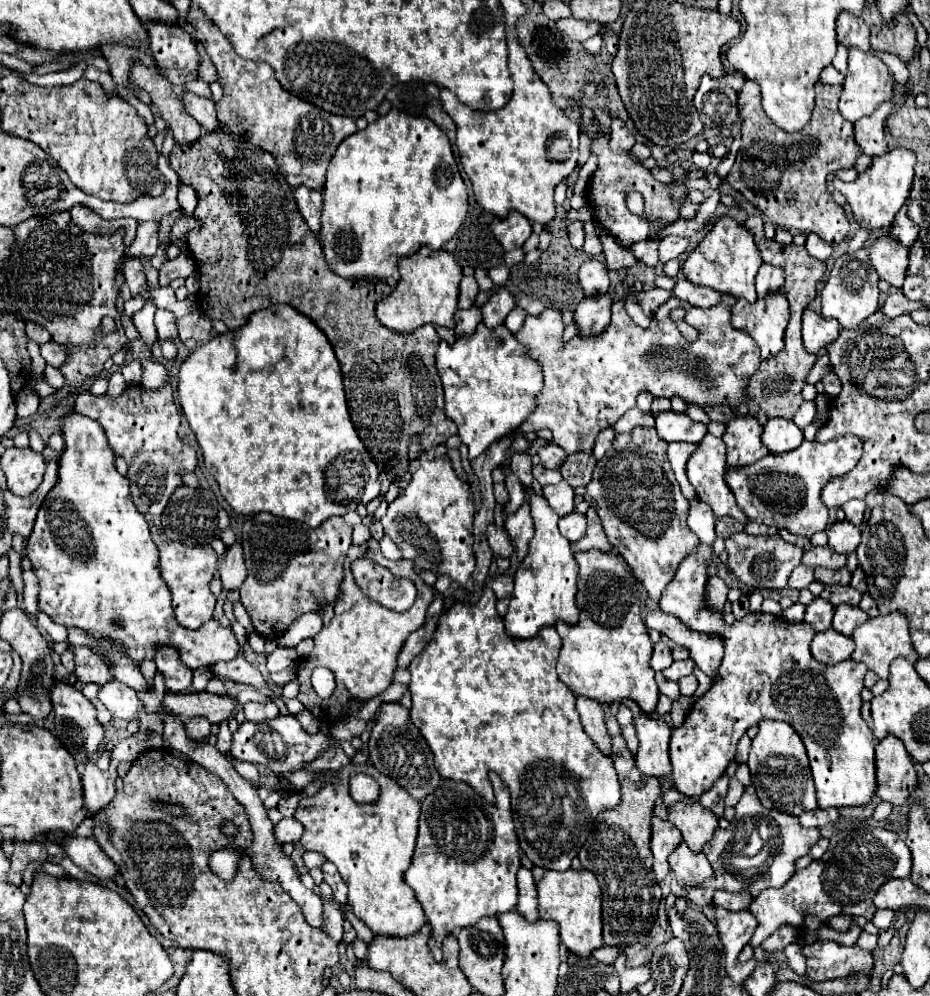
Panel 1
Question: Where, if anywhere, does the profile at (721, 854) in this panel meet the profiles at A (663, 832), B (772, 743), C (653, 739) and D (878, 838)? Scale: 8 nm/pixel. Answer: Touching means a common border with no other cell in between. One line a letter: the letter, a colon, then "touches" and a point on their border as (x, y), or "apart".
A: apart
B: touches (768, 807)
C: apart
D: touches (775, 887)

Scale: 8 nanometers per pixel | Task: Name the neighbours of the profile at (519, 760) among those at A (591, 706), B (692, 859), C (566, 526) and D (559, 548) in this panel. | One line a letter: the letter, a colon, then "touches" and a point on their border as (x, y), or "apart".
A: touches (587, 733)
B: apart
C: apart
D: touches (521, 638)

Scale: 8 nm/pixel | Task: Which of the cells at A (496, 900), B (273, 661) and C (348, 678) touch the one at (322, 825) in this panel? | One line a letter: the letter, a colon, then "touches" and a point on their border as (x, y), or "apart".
A: touches (409, 866)
B: apart
C: apart

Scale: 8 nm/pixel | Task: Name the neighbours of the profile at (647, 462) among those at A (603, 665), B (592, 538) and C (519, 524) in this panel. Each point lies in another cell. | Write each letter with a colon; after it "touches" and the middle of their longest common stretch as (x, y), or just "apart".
A: touches (626, 564)
B: touches (603, 527)
C: apart

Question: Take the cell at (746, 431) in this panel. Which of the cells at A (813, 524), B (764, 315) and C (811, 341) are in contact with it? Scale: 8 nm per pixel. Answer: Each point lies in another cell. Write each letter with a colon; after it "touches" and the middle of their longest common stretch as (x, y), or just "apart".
A: touches (747, 465)
B: apart
C: apart

